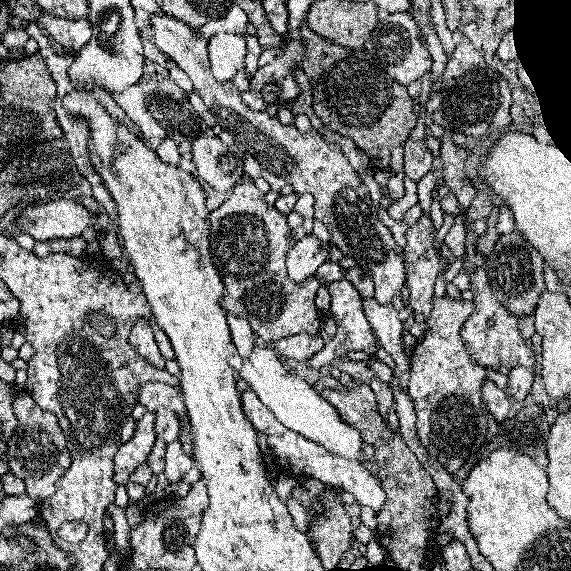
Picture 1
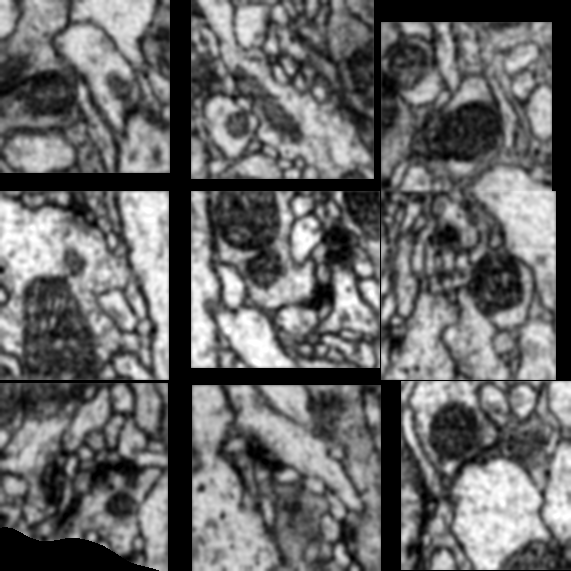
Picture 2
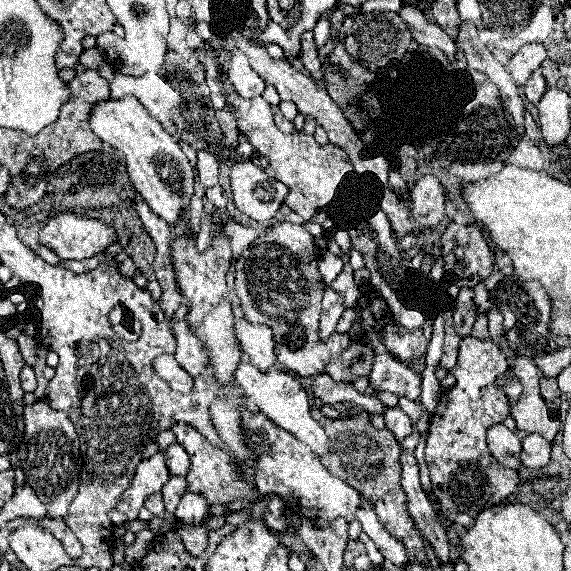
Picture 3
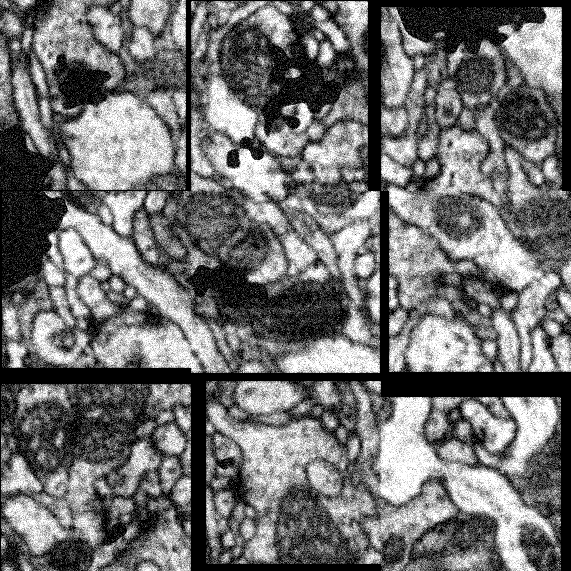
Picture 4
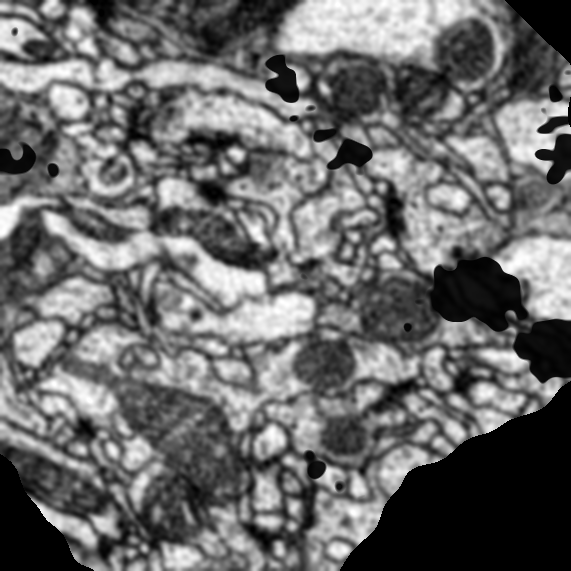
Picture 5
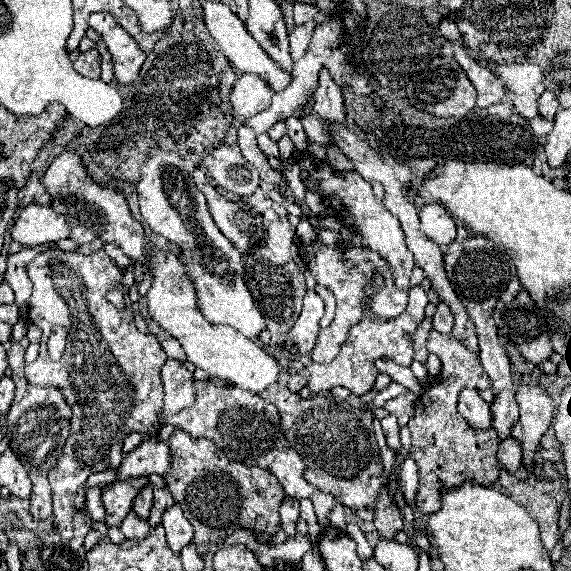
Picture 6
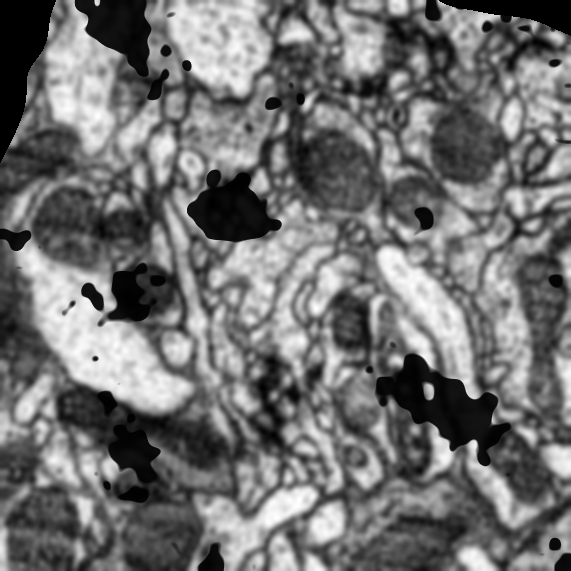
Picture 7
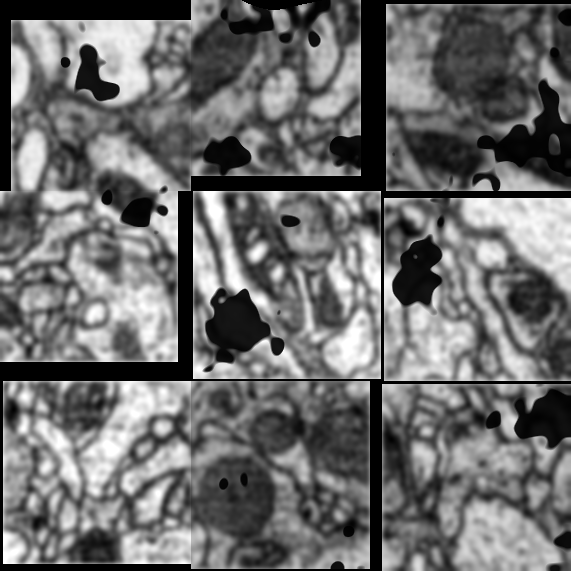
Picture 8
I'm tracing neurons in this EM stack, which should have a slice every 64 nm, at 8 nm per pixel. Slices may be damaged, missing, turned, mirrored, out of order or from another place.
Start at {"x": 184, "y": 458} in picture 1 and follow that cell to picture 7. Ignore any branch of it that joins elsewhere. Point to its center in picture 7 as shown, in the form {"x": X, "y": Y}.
{"x": 509, "y": 119}

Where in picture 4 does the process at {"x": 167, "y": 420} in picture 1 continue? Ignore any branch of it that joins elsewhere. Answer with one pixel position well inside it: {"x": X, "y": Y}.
{"x": 171, "y": 442}

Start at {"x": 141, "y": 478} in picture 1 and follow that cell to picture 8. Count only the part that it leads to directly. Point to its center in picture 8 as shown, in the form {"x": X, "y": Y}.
{"x": 176, "y": 502}

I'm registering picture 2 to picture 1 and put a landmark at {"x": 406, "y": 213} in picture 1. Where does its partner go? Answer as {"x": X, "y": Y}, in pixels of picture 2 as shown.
{"x": 402, "y": 212}

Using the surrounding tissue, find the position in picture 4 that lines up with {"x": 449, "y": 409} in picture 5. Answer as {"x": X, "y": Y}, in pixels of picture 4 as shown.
{"x": 518, "y": 333}

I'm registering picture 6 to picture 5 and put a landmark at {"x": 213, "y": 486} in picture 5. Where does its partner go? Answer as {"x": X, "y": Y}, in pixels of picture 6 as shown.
{"x": 83, "y": 451}

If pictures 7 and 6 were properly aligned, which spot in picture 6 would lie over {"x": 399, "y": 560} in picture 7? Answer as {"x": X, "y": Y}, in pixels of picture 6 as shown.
{"x": 165, "y": 82}

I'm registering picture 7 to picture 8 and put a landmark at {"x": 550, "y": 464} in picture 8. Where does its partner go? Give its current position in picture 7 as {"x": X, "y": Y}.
{"x": 161, "y": 122}

